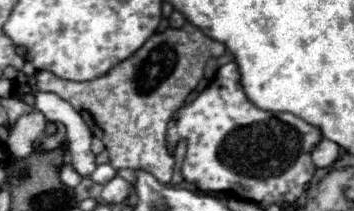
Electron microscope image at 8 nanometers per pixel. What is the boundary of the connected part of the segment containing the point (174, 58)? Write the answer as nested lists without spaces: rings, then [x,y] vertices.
[[[185,24],[179,30],[167,28],[161,34],[153,34],[133,56],[89,82],[69,82],[51,72],[39,72],[37,90],[53,92],[75,106],[91,132],[105,144],[115,168],[145,168],[161,184],[169,184],[173,156],[165,144],[167,122],[203,78],[207,60],[219,58],[223,52],[225,46],[221,42],[205,36],[193,24]]]

